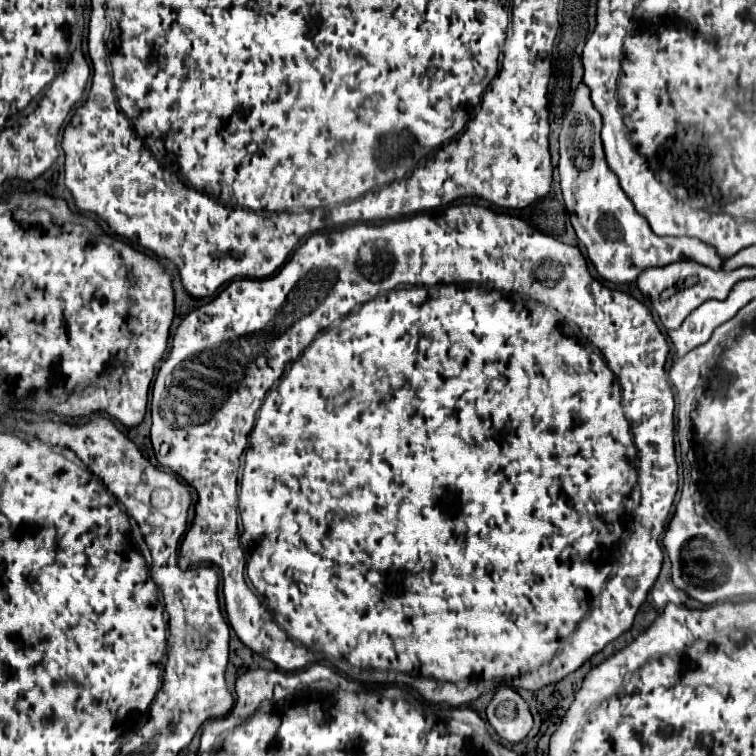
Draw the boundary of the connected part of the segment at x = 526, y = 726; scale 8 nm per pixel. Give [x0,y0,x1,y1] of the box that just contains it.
[486,686,532,744]

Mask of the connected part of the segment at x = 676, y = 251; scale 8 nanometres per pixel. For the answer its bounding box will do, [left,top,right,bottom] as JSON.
[560,86,722,284]

